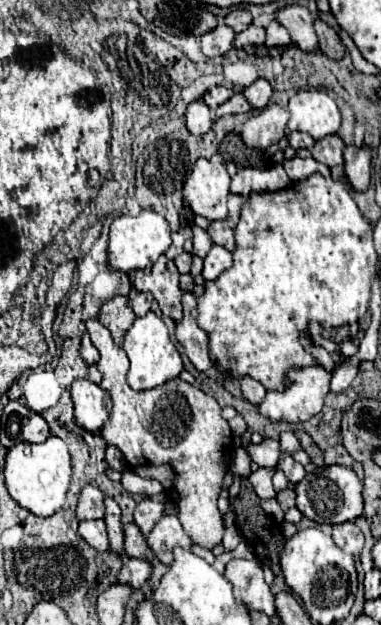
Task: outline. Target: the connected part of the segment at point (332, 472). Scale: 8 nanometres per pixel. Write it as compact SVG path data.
M321 466L309 472L297 486L297 508L303 516L315 520L317 524L343 524L355 520L363 514L363 498L361 498L363 482L351 468L345 466Z

